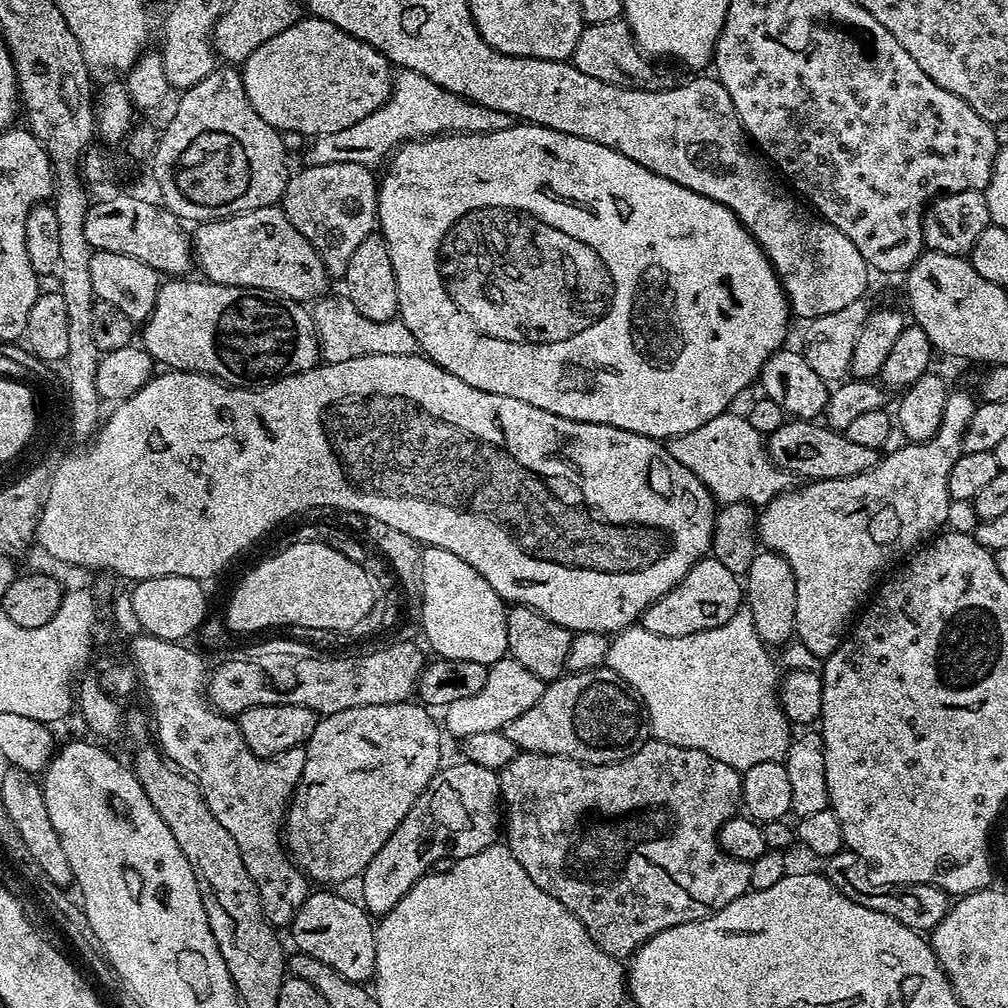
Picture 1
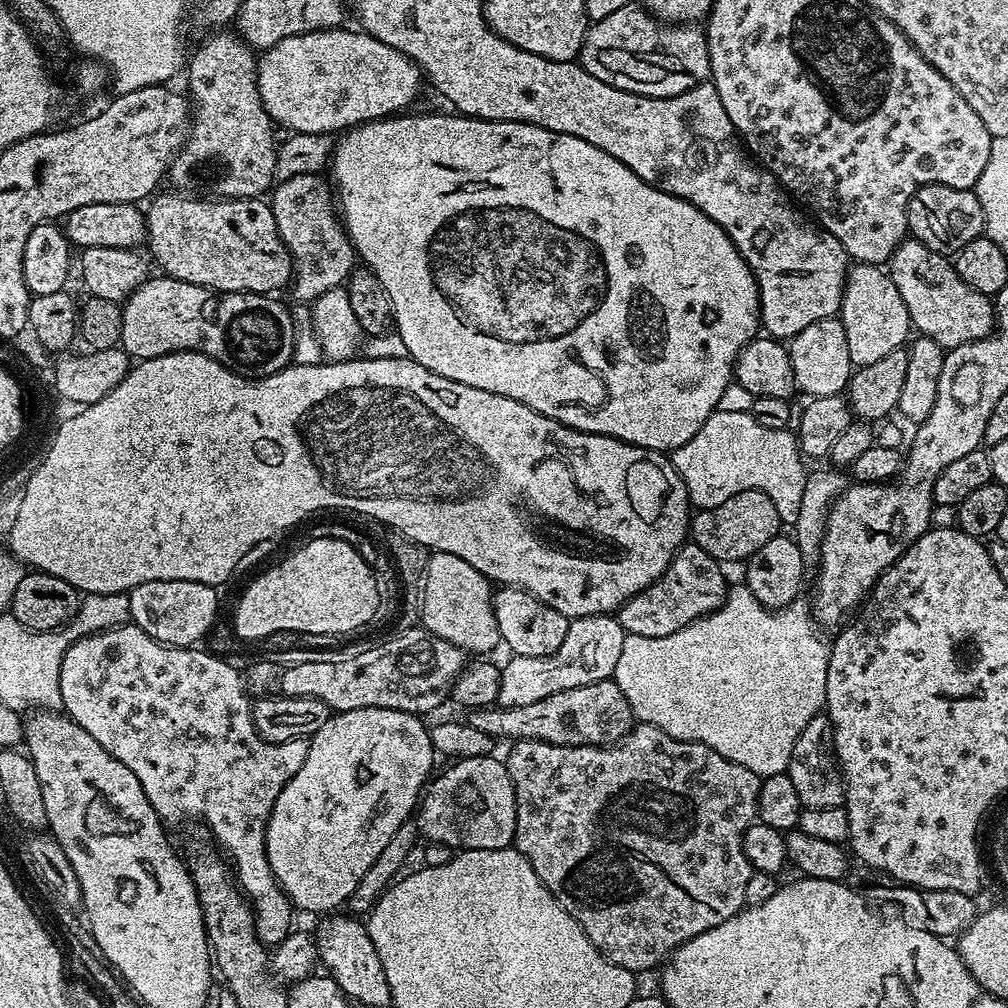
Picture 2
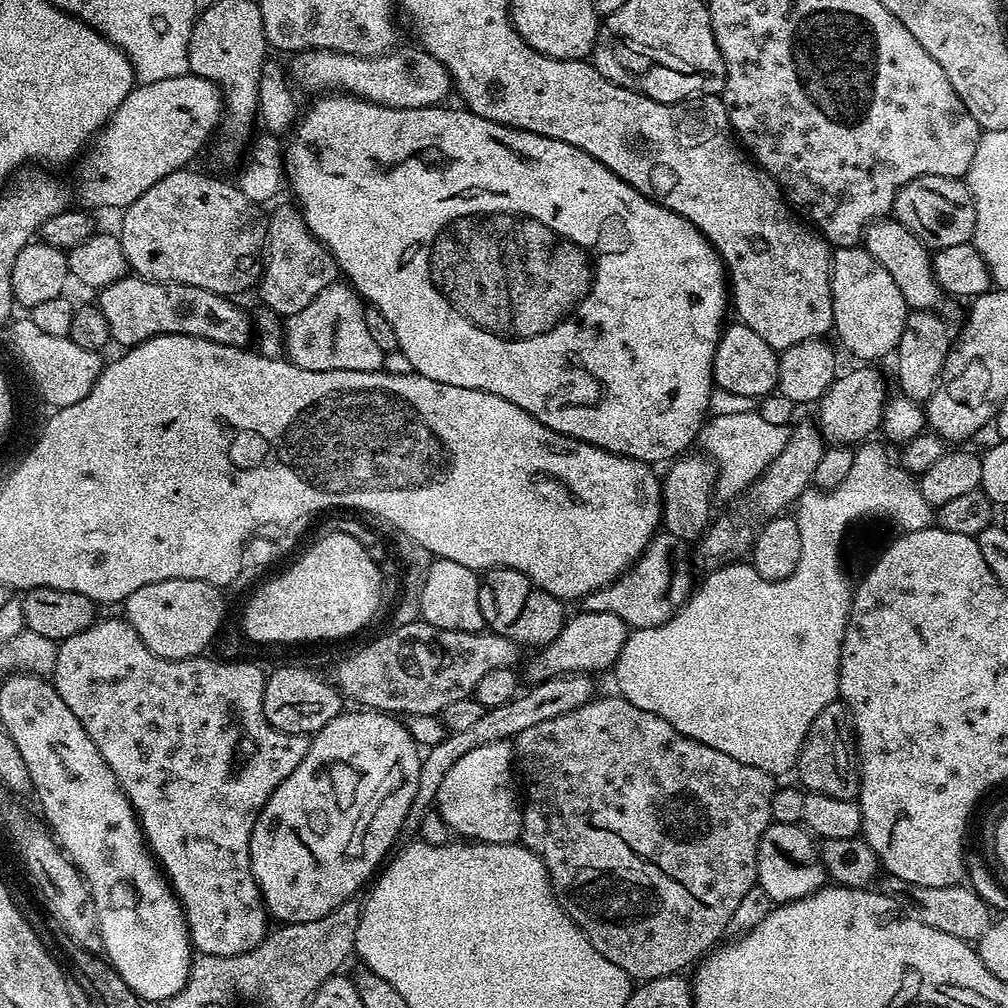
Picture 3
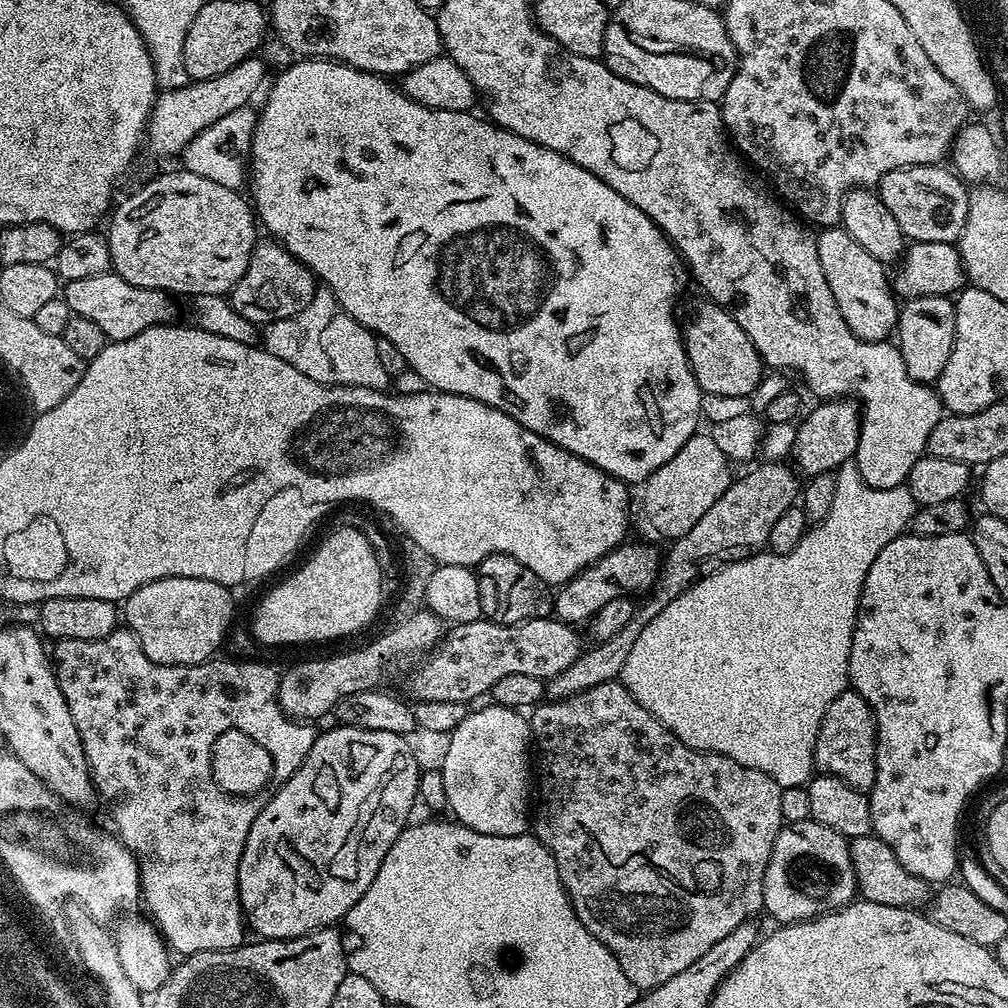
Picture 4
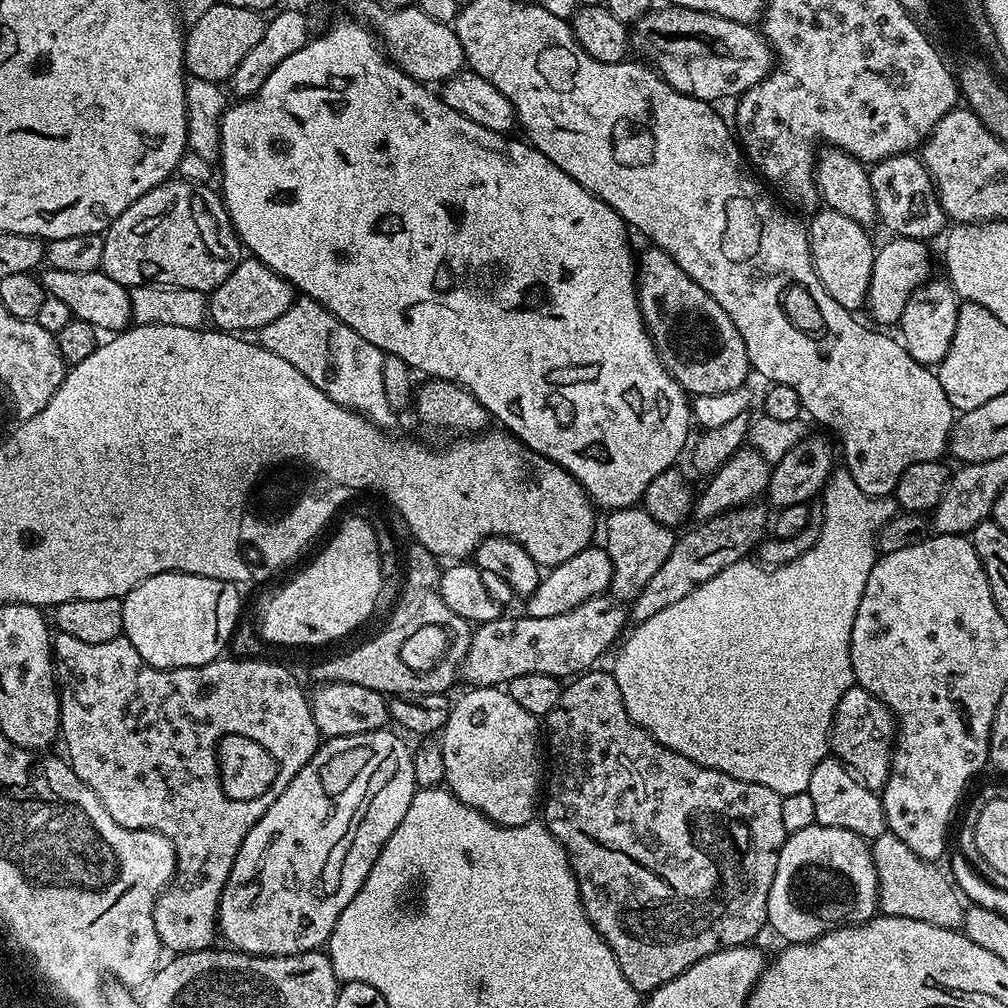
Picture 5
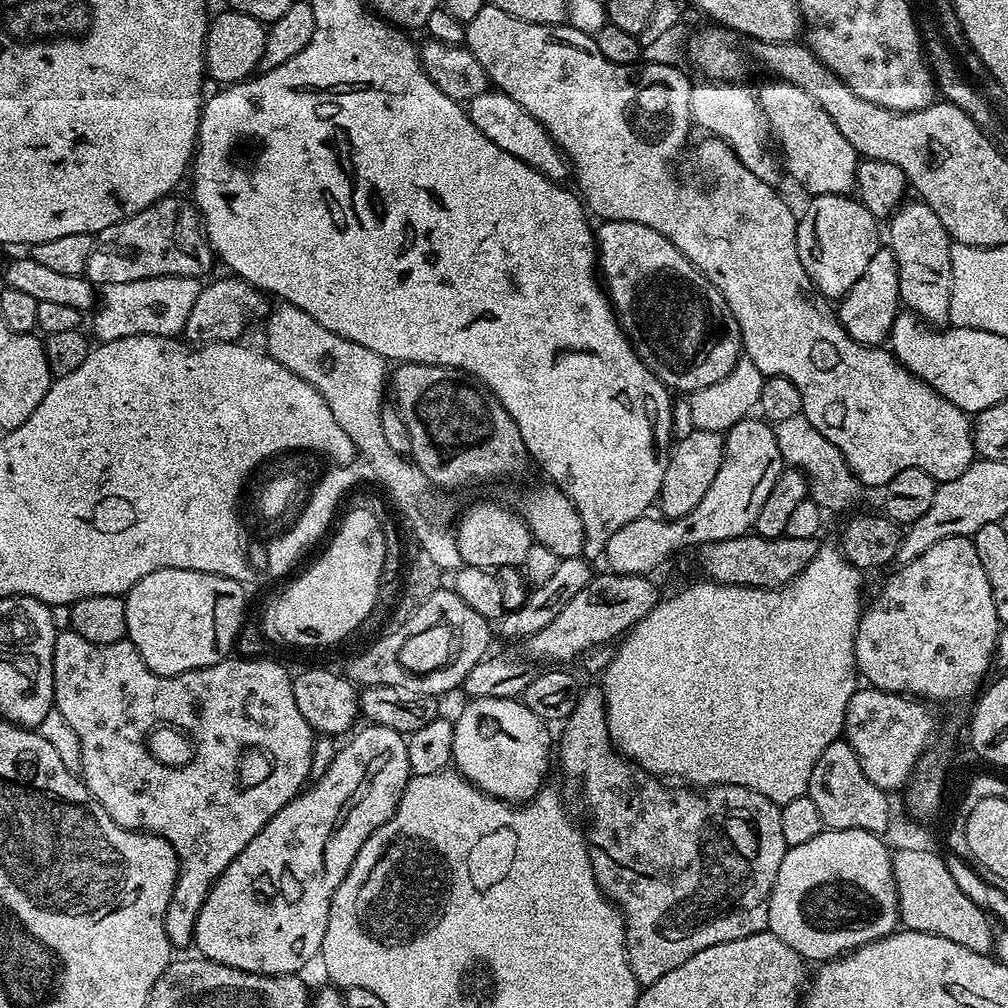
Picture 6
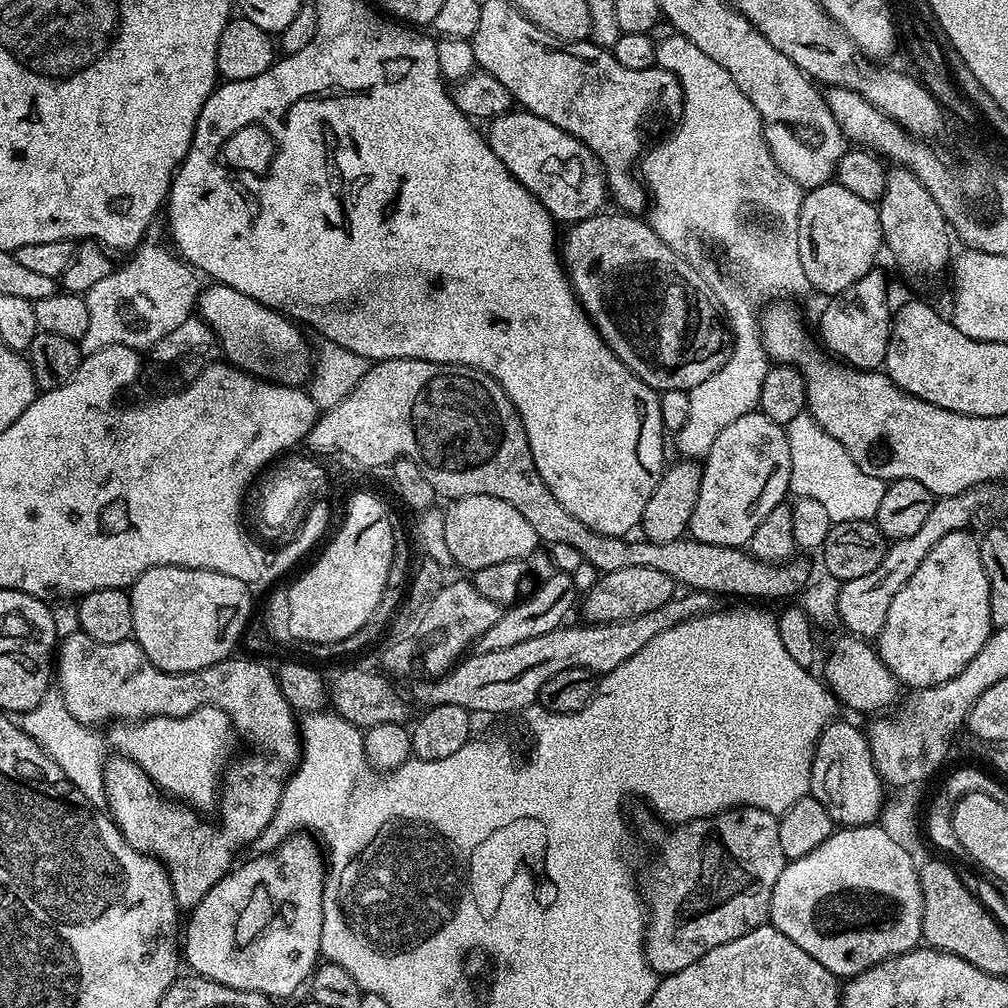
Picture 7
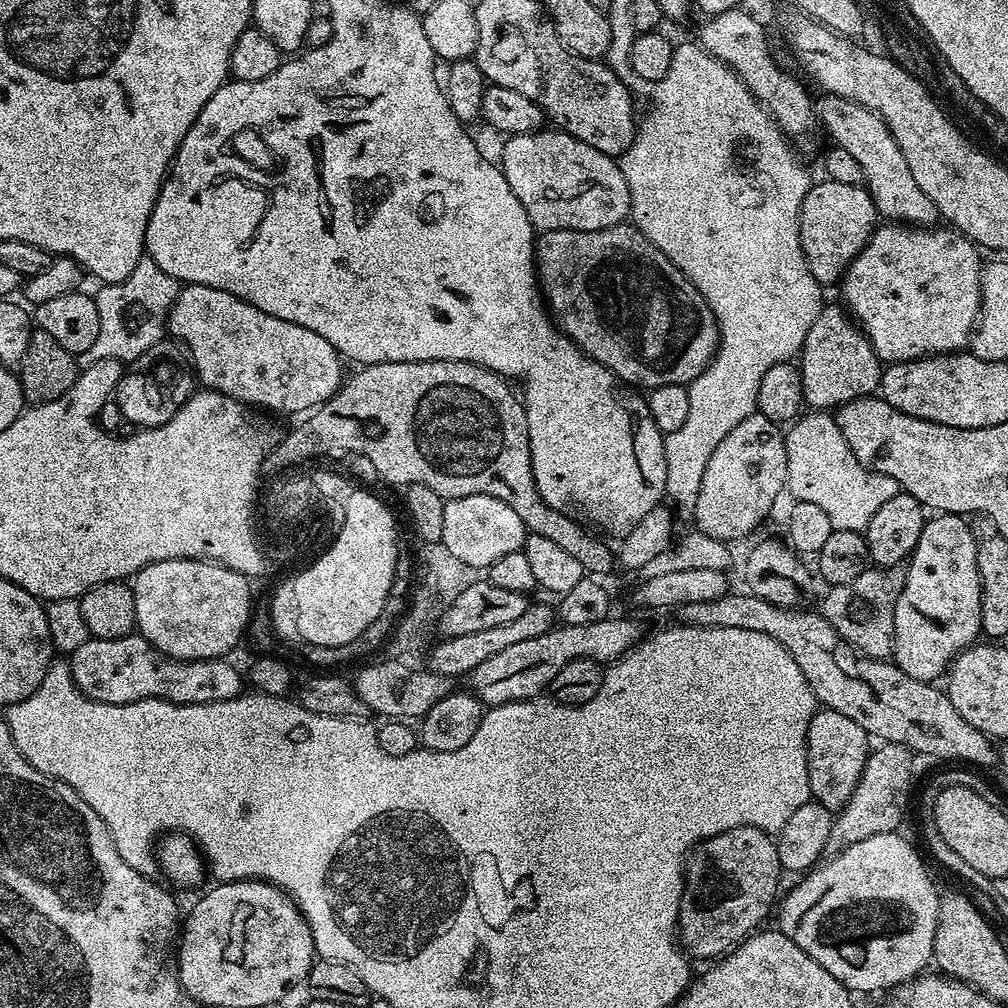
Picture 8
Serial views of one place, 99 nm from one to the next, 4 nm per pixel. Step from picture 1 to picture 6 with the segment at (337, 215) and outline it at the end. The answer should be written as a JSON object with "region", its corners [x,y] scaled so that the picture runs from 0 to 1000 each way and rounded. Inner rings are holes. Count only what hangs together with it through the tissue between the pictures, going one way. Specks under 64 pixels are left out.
{"region":[[[223,274],[197,287],[182,332],[189,340],[231,340],[237,338],[250,317],[263,316],[268,309],[263,291],[235,274]]]}

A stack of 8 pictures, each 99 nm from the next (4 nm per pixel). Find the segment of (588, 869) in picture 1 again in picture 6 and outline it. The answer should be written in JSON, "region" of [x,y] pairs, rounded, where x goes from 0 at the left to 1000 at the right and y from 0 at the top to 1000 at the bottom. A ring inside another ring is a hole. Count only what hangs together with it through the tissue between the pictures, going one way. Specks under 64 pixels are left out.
{"region":[[[580,682],[575,688],[569,704],[559,715],[560,722],[554,726],[554,744],[556,740],[556,762],[567,774],[575,777],[579,785],[579,802],[583,805],[583,821],[581,832],[583,835],[583,850],[585,859],[589,863],[589,871],[599,888],[612,898],[619,910],[619,941],[623,947],[623,957],[629,966],[632,976],[642,978],[653,974],[657,966],[665,966],[669,958],[677,958],[681,950],[688,950],[692,942],[700,942],[704,938],[712,938],[716,935],[728,935],[732,931],[740,931],[744,927],[759,924],[762,919],[762,892],[768,883],[768,875],[772,871],[772,859],[776,859],[776,851],[782,846],[780,831],[776,831],[775,799],[770,798],[760,788],[752,788],[752,784],[744,784],[740,780],[731,778],[707,778],[705,782],[691,784],[687,780],[674,780],[675,782],[662,782],[658,773],[636,762],[634,758],[621,750],[616,750],[607,737],[603,727],[603,713],[599,688],[594,682]]]}

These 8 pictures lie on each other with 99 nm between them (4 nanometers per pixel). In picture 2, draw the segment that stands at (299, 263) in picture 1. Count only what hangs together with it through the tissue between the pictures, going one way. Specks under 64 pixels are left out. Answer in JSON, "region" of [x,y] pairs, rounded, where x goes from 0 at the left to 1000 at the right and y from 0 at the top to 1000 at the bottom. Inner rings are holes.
{"region":[[[167,188],[164,194],[158,194],[156,193],[146,203],[148,206],[145,206],[145,246],[151,249],[151,254],[159,265],[156,267],[162,273],[172,274],[175,278],[195,282],[212,290],[274,292],[277,286],[287,285],[291,277],[290,254],[285,244],[278,239],[269,201],[258,196],[195,196],[193,193],[180,192],[175,188]]]}

